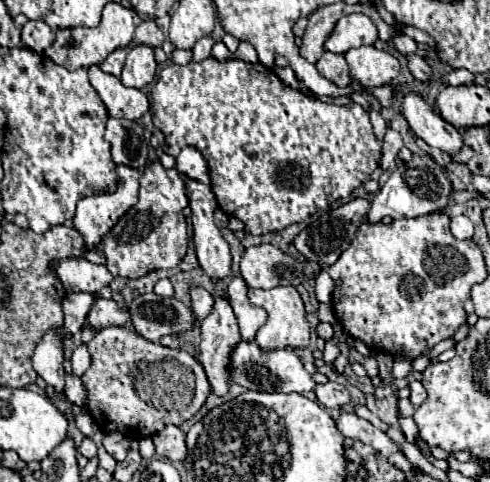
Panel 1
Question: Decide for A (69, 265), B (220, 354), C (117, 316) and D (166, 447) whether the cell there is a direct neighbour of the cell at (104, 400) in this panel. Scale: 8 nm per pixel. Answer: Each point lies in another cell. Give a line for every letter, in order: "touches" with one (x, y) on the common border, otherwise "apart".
A: apart
B: touches (205, 373)
C: touches (116, 326)
D: touches (165, 426)

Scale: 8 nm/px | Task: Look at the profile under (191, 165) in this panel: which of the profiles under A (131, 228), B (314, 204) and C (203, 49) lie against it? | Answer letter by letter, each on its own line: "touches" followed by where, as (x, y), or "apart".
A: touches (179, 172)
B: touches (198, 150)
C: apart

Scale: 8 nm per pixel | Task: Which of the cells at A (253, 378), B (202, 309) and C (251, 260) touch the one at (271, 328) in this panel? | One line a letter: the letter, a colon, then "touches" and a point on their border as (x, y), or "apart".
A: touches (271, 348)
B: apart
C: touches (273, 287)

